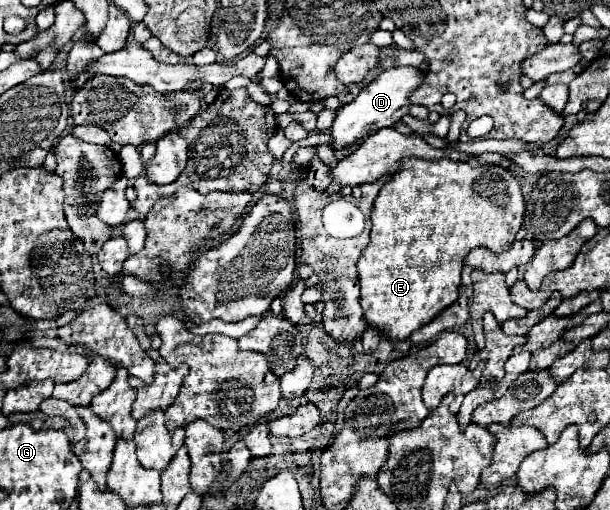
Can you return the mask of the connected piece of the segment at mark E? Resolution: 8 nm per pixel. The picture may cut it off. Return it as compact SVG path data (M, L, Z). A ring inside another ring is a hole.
M401 161L401 169L391 175L375 199L371 213L371 241L357 261L361 307L369 325L381 329L393 341L407 339L415 329L431 321L441 309L451 305L459 293L463 259L473 247L503 251L515 239L523 221L523 195L509 169L499 165L479 165L473 161Z

